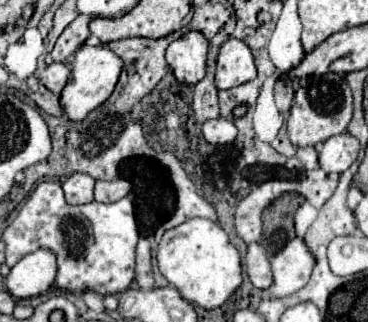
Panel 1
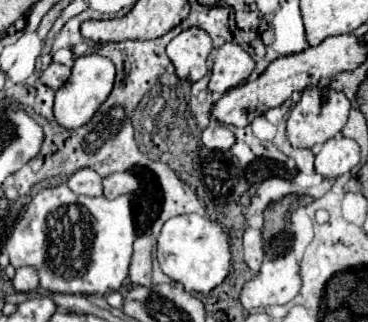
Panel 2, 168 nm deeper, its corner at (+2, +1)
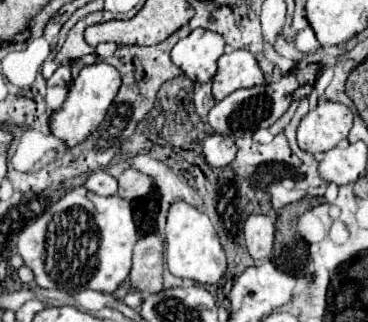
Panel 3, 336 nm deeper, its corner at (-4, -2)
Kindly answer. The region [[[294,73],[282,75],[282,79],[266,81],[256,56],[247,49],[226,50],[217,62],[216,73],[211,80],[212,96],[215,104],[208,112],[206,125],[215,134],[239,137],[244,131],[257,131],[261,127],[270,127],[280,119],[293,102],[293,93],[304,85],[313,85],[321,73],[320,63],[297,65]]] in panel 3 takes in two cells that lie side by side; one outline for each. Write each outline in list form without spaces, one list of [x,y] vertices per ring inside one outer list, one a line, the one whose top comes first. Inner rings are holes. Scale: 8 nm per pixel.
[[[247,49],[226,50],[218,59],[211,92],[215,102],[222,101],[237,89],[256,87],[265,81],[254,54]]]
[[[305,63],[297,65],[294,73],[282,75],[279,81],[265,81],[263,85],[256,87],[237,89],[222,101],[217,101],[214,107],[210,109],[207,115],[206,125],[212,125],[209,128],[215,134],[239,137],[244,131],[257,131],[261,127],[270,127],[277,119],[280,119],[290,104],[293,102],[293,93],[304,85],[313,85],[321,73],[322,65],[320,63]]]

